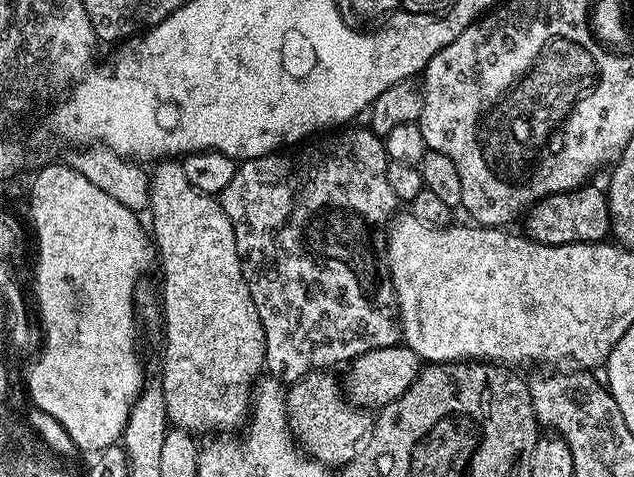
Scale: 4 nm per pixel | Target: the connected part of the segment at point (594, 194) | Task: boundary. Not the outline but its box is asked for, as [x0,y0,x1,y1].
[526,184,612,246]

